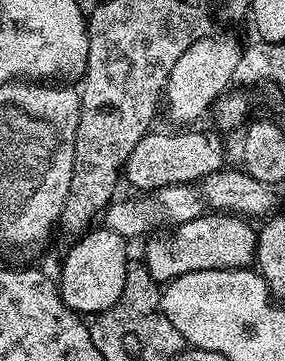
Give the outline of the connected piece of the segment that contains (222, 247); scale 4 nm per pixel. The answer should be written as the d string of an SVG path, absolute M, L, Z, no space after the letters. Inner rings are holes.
M207 211L193 221L178 224L171 233L152 236L143 262L158 283L166 283L189 272L207 269L248 268L256 258L256 230L242 216Z

